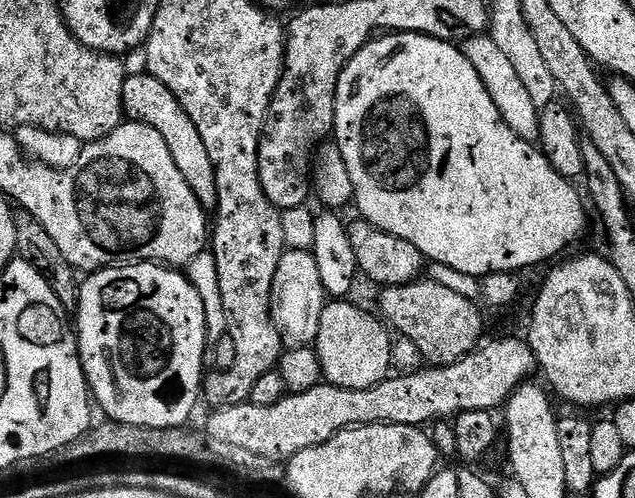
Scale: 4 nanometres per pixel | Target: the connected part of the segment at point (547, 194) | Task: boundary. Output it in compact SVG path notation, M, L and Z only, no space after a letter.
M385 33L370 39L341 71L333 129L335 141L343 153L343 161L347 161L347 173L351 175L353 186L353 203L361 210L360 218L395 237L403 237L403 241L411 241L411 245L415 245L415 249L419 249L426 260L478 277L490 275L493 271L521 273L524 267L537 267L555 258L585 231L586 204L582 192L577 192L573 188L576 186L549 164L540 146L523 141L505 124L499 109L495 109L495 101L491 101L491 93L487 93L487 85L483 85L479 73L475 73L475 65L471 65L464 50L452 42L412 33Z

